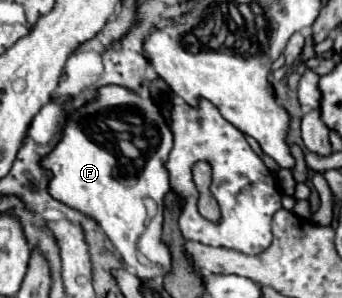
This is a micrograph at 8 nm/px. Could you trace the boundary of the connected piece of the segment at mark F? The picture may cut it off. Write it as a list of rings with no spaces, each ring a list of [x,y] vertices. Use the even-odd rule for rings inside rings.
[[[111,84],[97,88],[97,94],[91,102],[65,116],[61,140],[47,156],[39,160],[41,168],[53,174],[47,184],[49,194],[55,200],[93,218],[105,232],[105,236],[111,240],[115,250],[123,256],[127,268],[143,280],[155,278],[157,274],[165,276],[167,272],[171,272],[171,254],[161,240],[163,196],[169,192],[169,174],[165,170],[165,160],[171,148],[173,134],[149,90],[129,90]],[[145,198],[151,198],[157,204],[157,210],[149,212]]]

